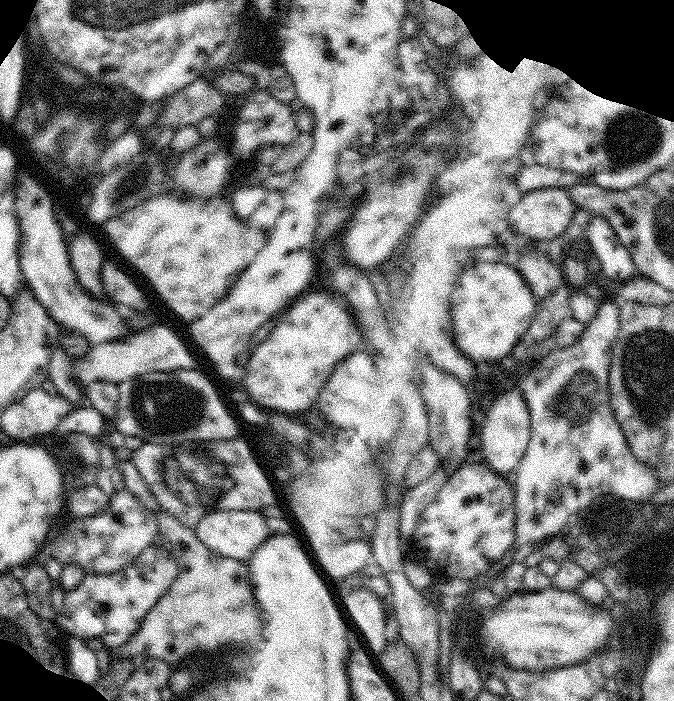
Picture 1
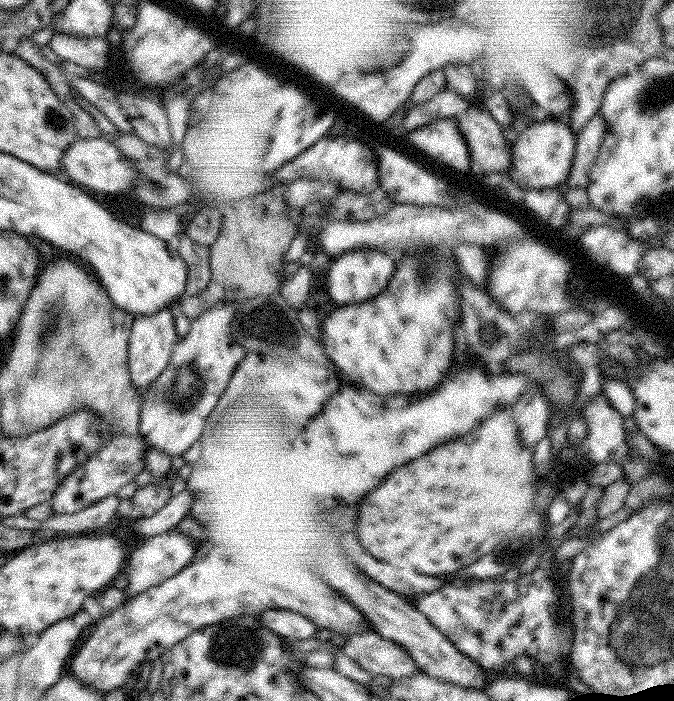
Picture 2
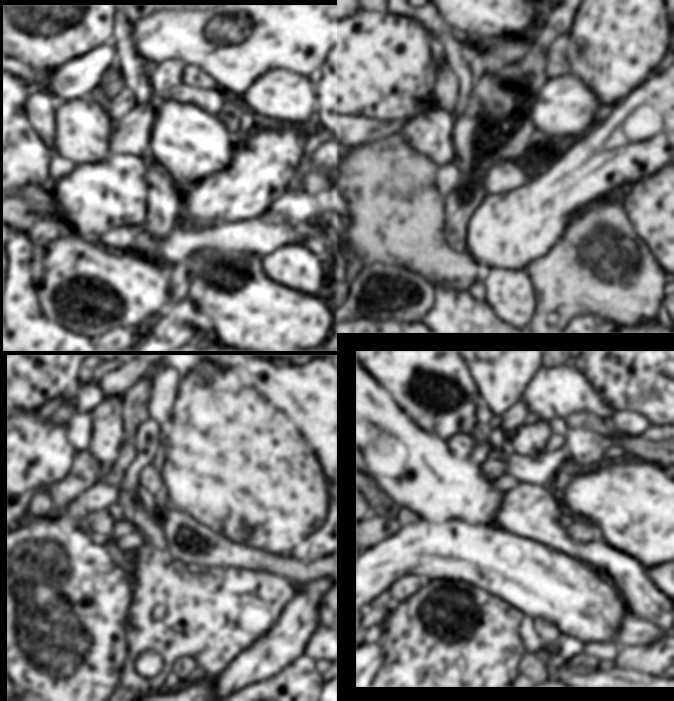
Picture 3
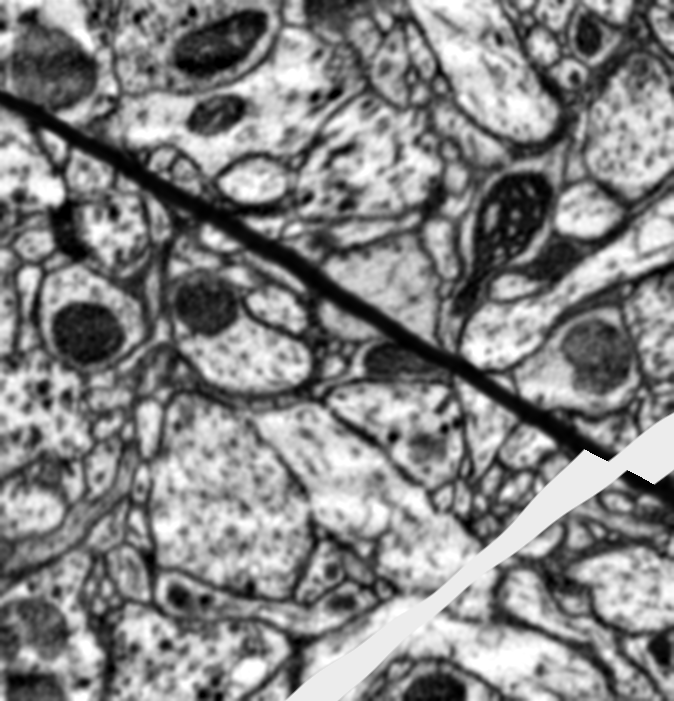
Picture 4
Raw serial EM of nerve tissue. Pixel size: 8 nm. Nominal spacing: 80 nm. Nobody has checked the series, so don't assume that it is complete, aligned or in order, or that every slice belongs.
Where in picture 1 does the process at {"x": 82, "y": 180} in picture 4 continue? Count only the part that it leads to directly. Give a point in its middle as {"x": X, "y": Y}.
{"x": 541, "y": 215}

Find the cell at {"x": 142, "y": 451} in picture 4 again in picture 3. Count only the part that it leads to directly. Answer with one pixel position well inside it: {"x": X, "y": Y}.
{"x": 165, "y": 393}

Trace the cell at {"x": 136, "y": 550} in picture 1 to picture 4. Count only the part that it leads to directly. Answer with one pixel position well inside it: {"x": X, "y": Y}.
{"x": 529, "y": 445}

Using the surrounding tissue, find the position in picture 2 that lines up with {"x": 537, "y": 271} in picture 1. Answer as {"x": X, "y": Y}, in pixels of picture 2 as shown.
{"x": 472, "y": 133}

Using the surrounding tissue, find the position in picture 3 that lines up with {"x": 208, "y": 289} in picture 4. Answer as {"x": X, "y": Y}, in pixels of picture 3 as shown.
{"x": 219, "y": 252}

